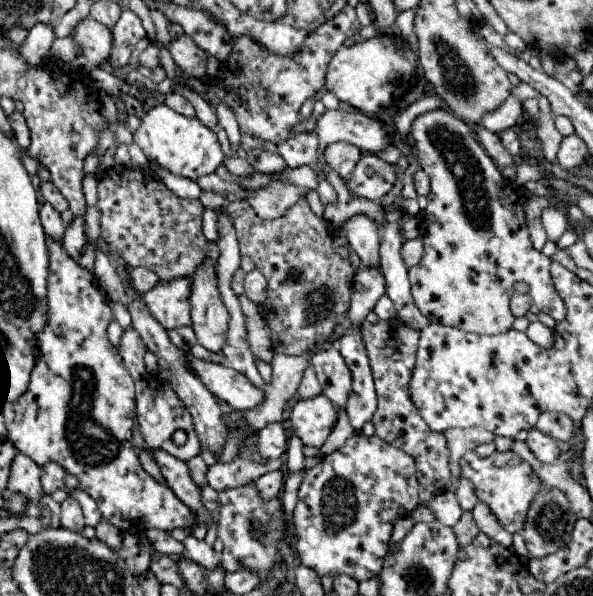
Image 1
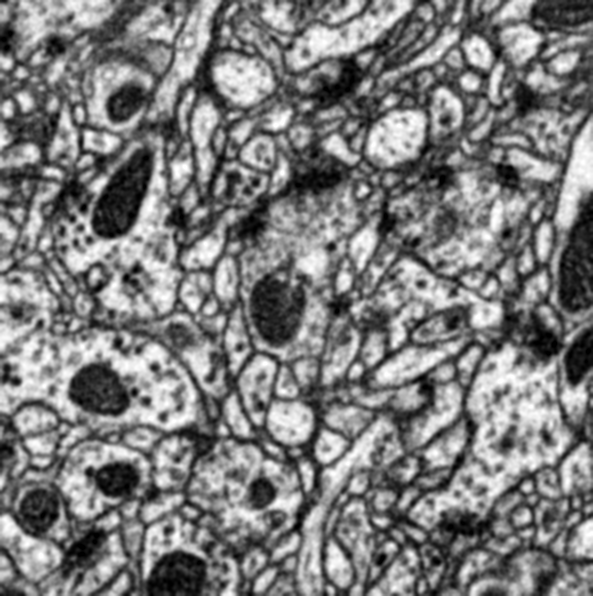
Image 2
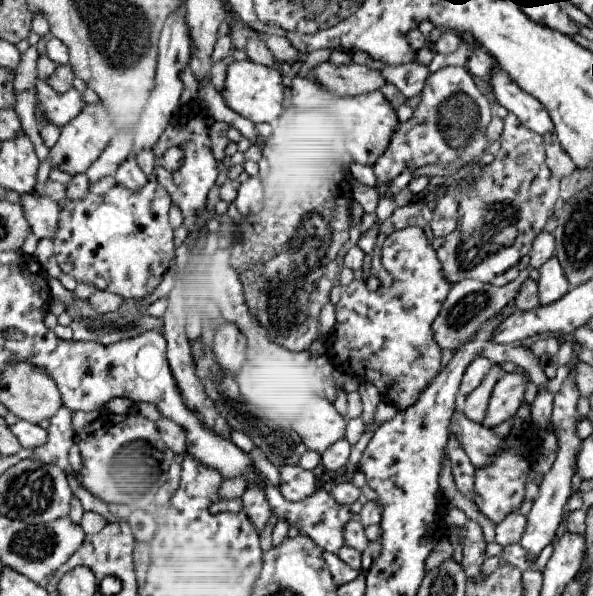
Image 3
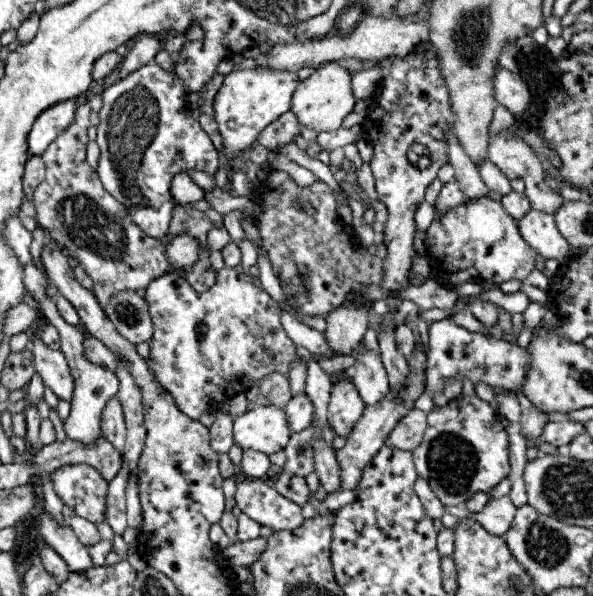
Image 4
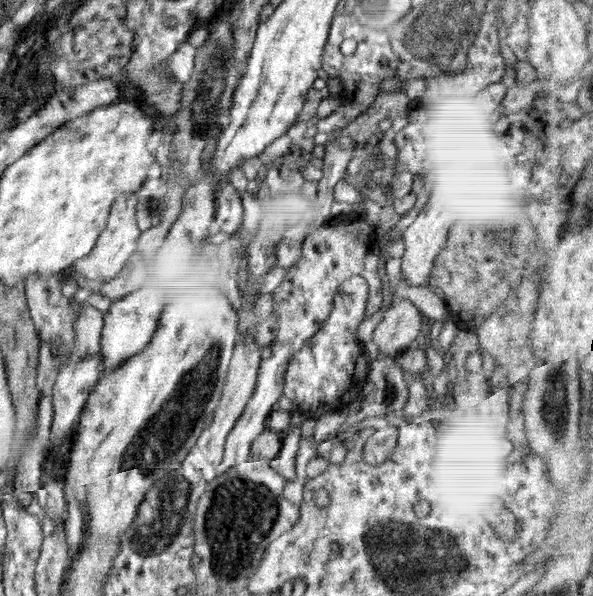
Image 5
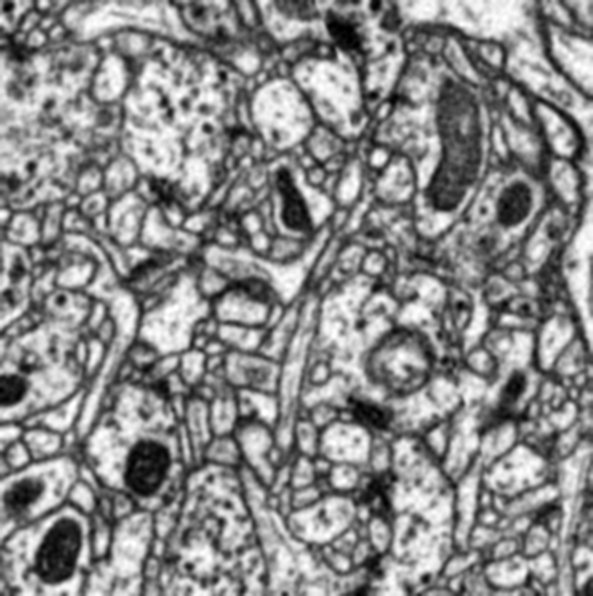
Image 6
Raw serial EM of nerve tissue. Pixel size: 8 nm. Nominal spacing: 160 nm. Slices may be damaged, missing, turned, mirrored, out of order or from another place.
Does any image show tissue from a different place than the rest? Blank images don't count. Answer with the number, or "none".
5

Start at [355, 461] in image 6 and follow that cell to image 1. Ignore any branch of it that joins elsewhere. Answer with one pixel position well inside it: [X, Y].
[315, 418]

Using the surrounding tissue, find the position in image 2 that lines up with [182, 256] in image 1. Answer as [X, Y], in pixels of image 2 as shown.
[410, 256]

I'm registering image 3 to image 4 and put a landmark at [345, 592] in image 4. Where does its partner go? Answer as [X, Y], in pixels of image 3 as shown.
[247, 592]

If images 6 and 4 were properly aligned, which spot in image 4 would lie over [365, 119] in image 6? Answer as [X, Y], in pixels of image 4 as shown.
[223, 129]

